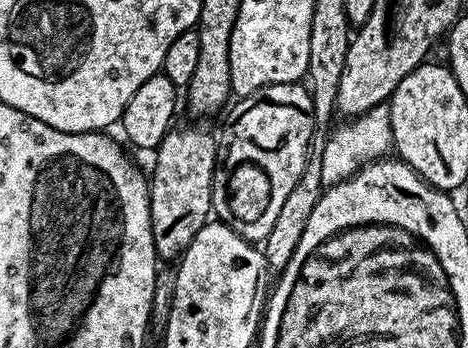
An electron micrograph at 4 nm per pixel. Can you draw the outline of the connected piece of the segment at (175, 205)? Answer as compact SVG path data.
M177 126L165 135L155 150L157 161L149 180L149 213L158 261L173 262L184 256L195 234L210 223L218 143L218 137L205 128Z

